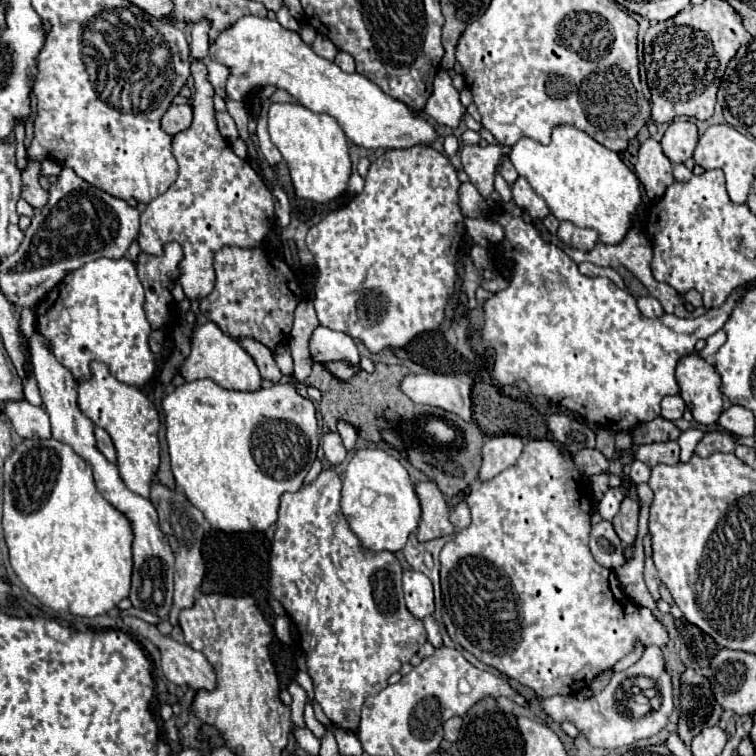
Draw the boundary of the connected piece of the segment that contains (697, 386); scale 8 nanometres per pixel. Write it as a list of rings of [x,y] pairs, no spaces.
[[[697,352],[683,356],[677,364],[677,382],[679,382],[679,396],[685,400],[687,408],[691,410],[693,418],[703,424],[703,426],[713,426],[721,412],[723,412],[723,394],[719,390],[721,386],[721,378],[717,374],[717,370],[707,364],[703,358],[699,358]]]

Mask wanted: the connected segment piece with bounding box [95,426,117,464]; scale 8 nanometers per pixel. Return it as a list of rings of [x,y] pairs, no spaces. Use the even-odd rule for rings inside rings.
[[[95,428],[95,438],[97,438],[97,448],[99,448],[99,452],[109,460],[109,462],[117,462],[117,458],[115,458],[115,448],[113,448],[113,442],[111,442],[111,436],[103,430],[103,428]]]

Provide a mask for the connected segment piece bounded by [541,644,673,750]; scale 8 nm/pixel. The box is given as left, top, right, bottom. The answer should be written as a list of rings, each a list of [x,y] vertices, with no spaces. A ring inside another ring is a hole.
[[[651,644],[645,648],[639,662],[635,662],[623,672],[613,674],[613,678],[609,680],[607,688],[601,694],[591,696],[589,700],[577,700],[573,696],[553,696],[553,698],[541,700],[541,704],[543,704],[543,710],[555,722],[571,720],[593,746],[613,750],[643,738],[651,738],[665,728],[667,718],[673,712],[671,676],[665,670],[665,662],[659,646]],[[641,678],[645,678],[647,682],[639,684]],[[619,698],[621,698],[621,706],[619,706]]]

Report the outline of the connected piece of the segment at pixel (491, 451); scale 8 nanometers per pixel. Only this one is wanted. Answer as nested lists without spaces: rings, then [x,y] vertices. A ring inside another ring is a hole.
[[[503,434],[503,436],[491,436],[487,438],[481,454],[483,464],[479,470],[479,480],[491,480],[505,468],[513,466],[517,458],[523,452],[523,438],[515,434]]]

